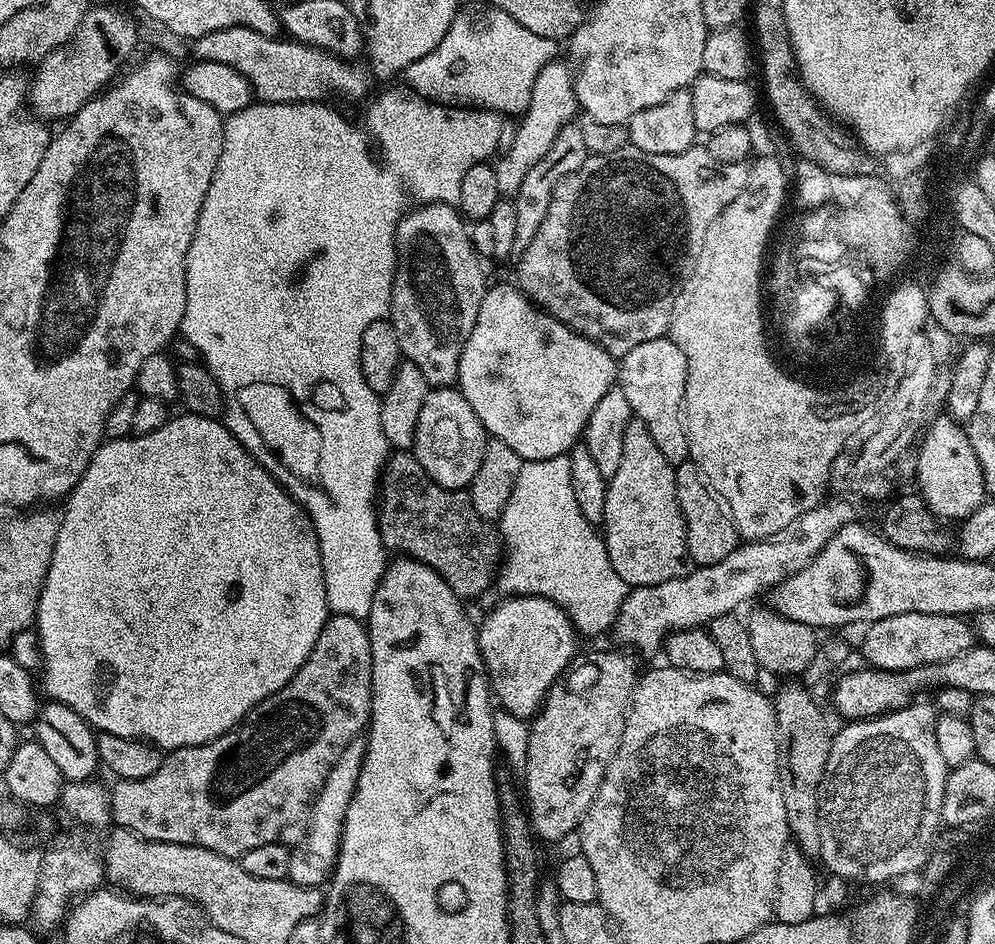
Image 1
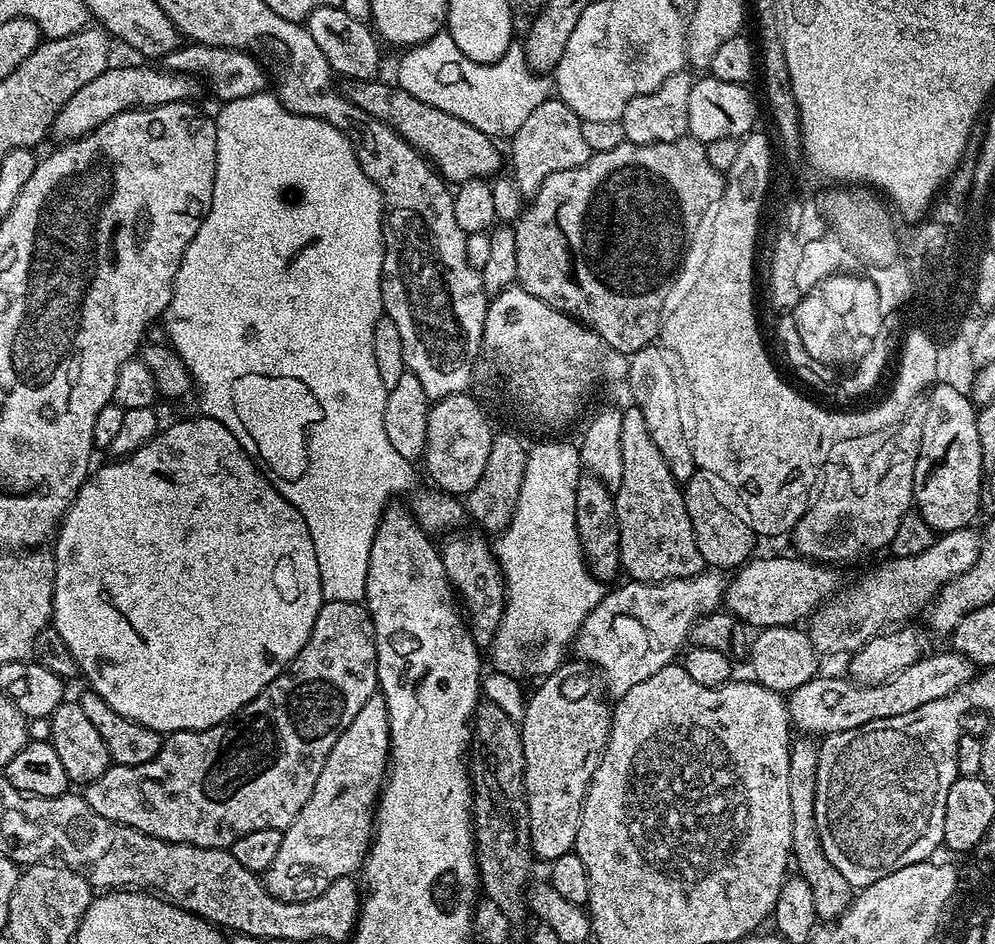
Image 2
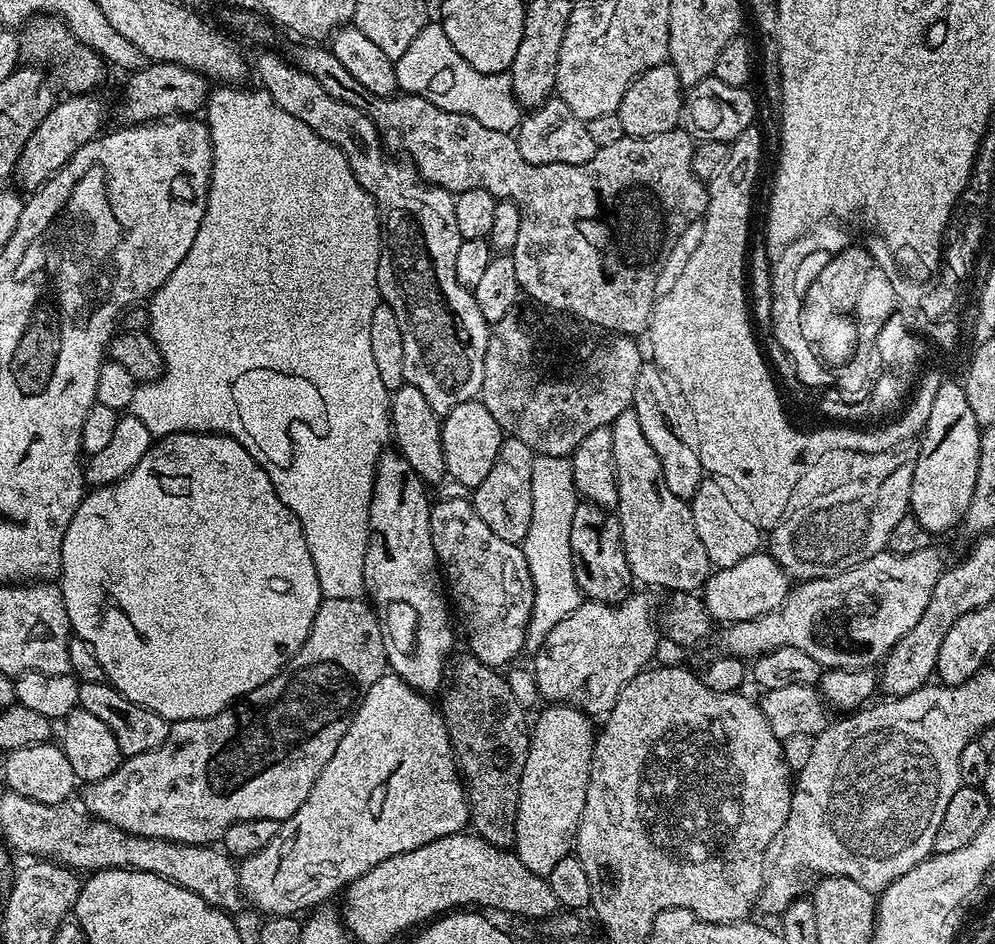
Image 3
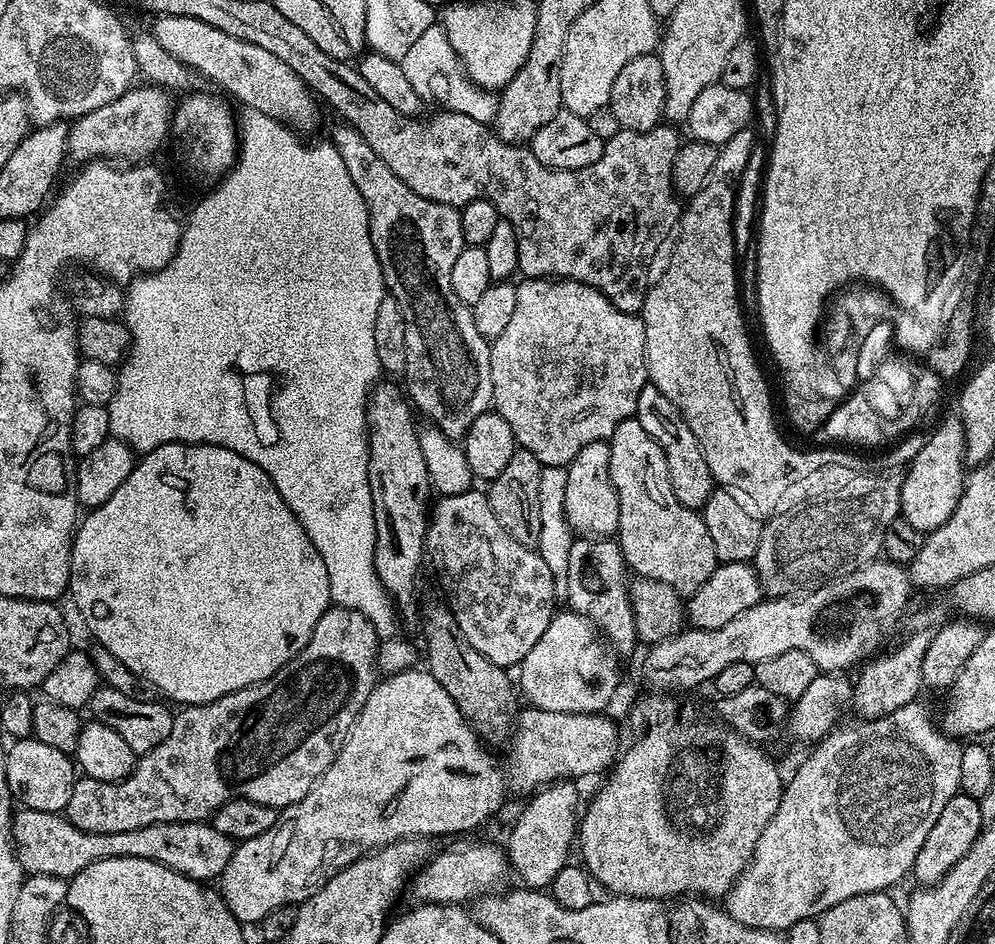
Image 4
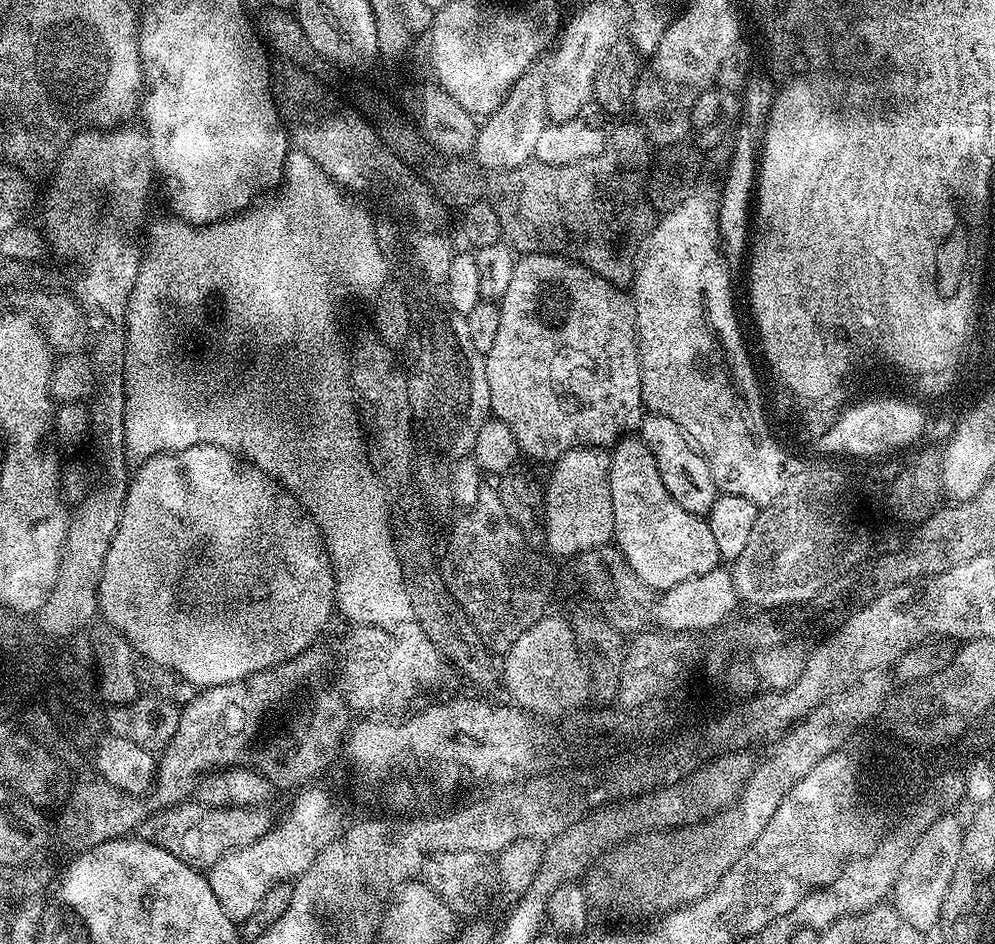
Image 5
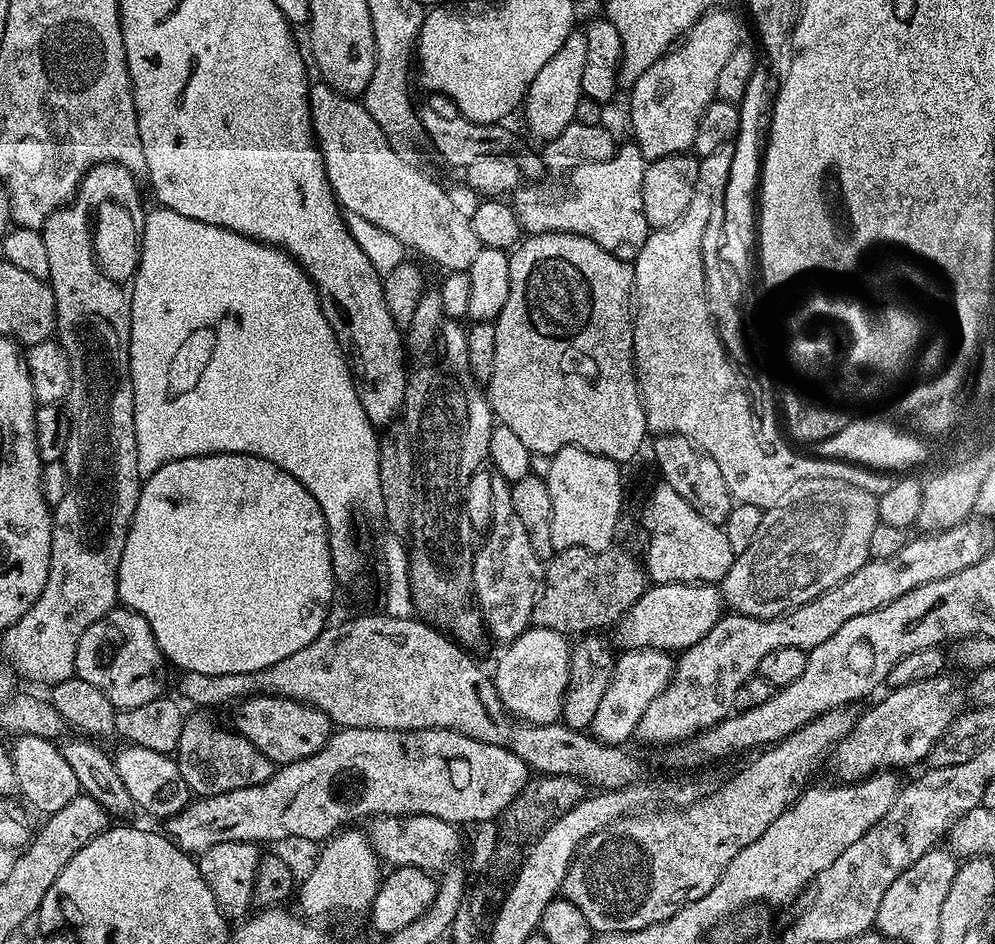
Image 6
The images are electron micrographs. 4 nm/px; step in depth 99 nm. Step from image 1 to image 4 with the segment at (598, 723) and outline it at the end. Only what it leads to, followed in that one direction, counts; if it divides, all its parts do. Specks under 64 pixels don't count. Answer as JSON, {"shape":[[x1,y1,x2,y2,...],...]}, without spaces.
{"shape":[[557,782,547,785,535,793,527,801,528,805,520,812,520,817,516,820,516,825,512,828,512,833,508,836,506,843,506,855,511,871,520,875,519,883,525,888,533,890,541,886,551,885,553,878,562,870,565,864,569,863,568,847,573,847,574,837,578,832,578,808,576,812,576,787,572,782]]}

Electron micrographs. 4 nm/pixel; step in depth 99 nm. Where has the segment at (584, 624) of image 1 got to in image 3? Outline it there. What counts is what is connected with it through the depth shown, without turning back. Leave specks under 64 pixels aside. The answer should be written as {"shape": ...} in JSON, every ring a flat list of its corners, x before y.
{"shape":[[537,456,532,479,534,514,530,518,530,530,523,542,524,557,530,566,530,578,534,582,534,610,528,623,525,649,535,654,543,648,550,630,564,618,574,614,582,602,582,593,574,578,574,562,570,550,570,522,574,522,574,510,578,493,574,486,572,462,566,456]]}

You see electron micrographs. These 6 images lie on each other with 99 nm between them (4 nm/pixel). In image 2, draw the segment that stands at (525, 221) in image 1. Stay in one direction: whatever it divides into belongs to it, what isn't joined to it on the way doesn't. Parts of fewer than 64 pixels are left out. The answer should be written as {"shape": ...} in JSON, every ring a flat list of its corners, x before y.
{"shape":[[549,98,533,110,530,118,518,126,518,130,510,138,512,144,512,169,510,175,521,192,535,194,550,178,550,174,558,174,562,170,570,170,582,166,593,152,586,146,586,137,582,134,581,119,570,106,566,106,559,98]]}

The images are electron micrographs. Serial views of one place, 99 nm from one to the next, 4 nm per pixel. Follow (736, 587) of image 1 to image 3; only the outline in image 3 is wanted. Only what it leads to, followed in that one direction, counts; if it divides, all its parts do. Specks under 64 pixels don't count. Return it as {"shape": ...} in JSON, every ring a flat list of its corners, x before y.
{"shape":[[633,594,622,604,600,604,596,600,581,602,578,610,558,622,546,638,543,648,535,653,536,688,548,702,571,704,593,718,603,717,618,702,622,690,639,672,653,663,652,655,662,641,657,609,652,609,648,596]]}

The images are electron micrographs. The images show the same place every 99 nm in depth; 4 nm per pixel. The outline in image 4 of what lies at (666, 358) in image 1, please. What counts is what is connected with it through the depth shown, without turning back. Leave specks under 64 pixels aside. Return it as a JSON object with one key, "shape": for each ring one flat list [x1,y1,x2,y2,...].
{"shape":[[649,382,638,394,634,419,642,422,646,434,650,434,650,438,654,438,654,442,662,446,662,454,666,454,666,470,670,474,674,498,678,498,678,502,682,502,682,506,687,508,703,509,708,495,714,491,714,481,710,466,706,466,706,458,698,438,694,438,694,430,690,430,688,423,680,416,680,411]]}

